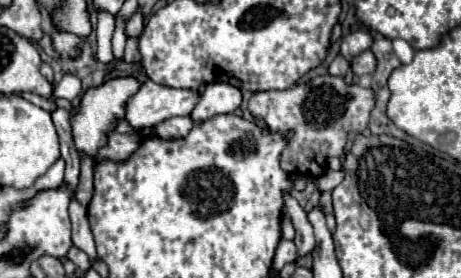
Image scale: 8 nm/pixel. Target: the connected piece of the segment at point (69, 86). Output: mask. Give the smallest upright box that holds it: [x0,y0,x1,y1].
[50,76,80,102]

